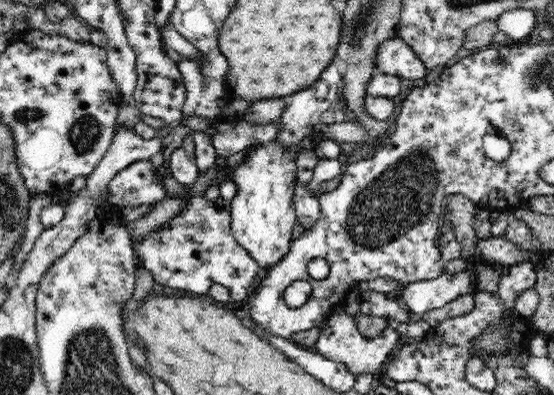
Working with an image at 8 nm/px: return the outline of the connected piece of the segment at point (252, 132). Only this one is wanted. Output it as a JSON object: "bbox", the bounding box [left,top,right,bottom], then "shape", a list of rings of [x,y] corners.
{"bbox":[210,118,281,158],"shape":[[[240,118],[233,122],[221,123],[210,134],[216,154],[227,158],[239,151],[245,151],[251,144],[274,141],[279,131],[281,131],[279,121],[263,126],[253,126]]]}

